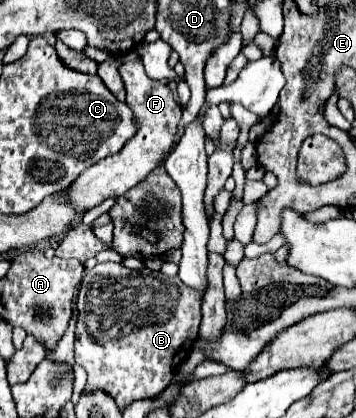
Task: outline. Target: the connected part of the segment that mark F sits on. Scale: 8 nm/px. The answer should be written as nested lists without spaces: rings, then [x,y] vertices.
[[[139,59],[133,63],[123,63],[119,67],[119,73],[127,89],[127,105],[133,111],[137,133],[123,145],[119,153],[105,157],[103,161],[99,161],[99,165],[87,169],[77,177],[75,183],[71,183],[71,201],[79,209],[91,209],[109,197],[121,197],[123,193],[127,193],[131,187],[141,183],[155,167],[159,167],[163,157],[171,153],[171,147],[175,145],[177,127],[183,111],[177,97],[177,83],[169,79],[149,79]]]

